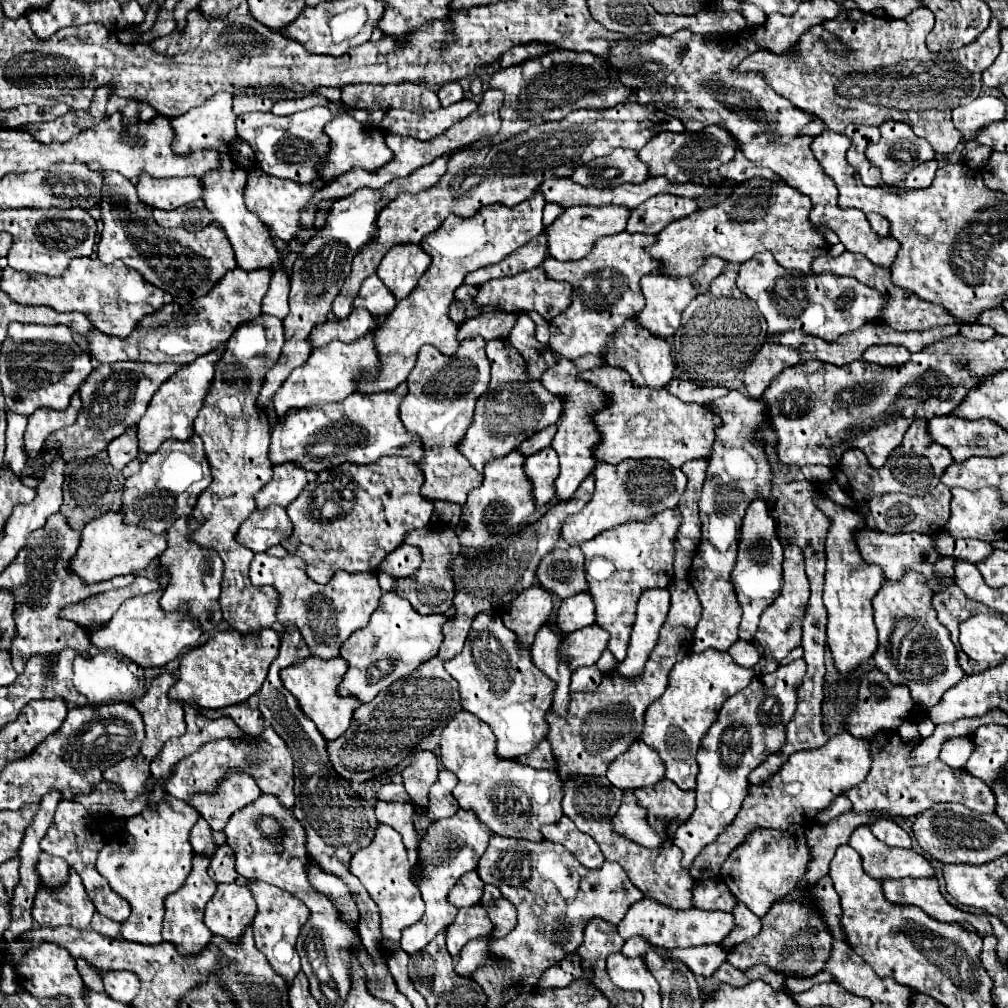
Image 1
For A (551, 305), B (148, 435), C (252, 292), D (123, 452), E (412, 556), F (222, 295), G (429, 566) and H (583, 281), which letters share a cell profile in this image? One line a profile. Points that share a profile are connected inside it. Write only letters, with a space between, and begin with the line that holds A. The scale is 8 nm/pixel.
A
B
C F
D
E
G
H

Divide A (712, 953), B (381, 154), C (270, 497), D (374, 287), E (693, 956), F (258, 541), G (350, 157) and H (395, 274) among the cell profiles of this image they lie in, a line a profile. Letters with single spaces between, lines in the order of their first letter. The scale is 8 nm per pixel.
A E
B G
C
D
F
H

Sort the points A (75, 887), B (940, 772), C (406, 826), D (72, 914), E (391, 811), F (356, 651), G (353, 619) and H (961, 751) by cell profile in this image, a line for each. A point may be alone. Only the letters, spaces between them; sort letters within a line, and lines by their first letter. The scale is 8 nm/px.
A D
B
C E
F
G
H

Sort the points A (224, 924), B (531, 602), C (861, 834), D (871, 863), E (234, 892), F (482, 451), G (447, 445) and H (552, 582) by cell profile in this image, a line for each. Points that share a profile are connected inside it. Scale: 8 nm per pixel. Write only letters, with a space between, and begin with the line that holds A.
A E
B
C D
F
G
H

